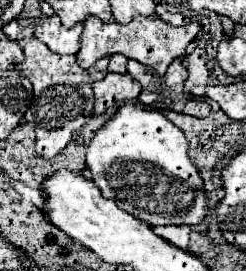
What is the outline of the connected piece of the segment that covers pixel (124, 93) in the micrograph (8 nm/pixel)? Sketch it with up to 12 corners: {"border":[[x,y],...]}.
{"border":[[126,74],[92,84],[94,114],[136,100],[142,86]]}

